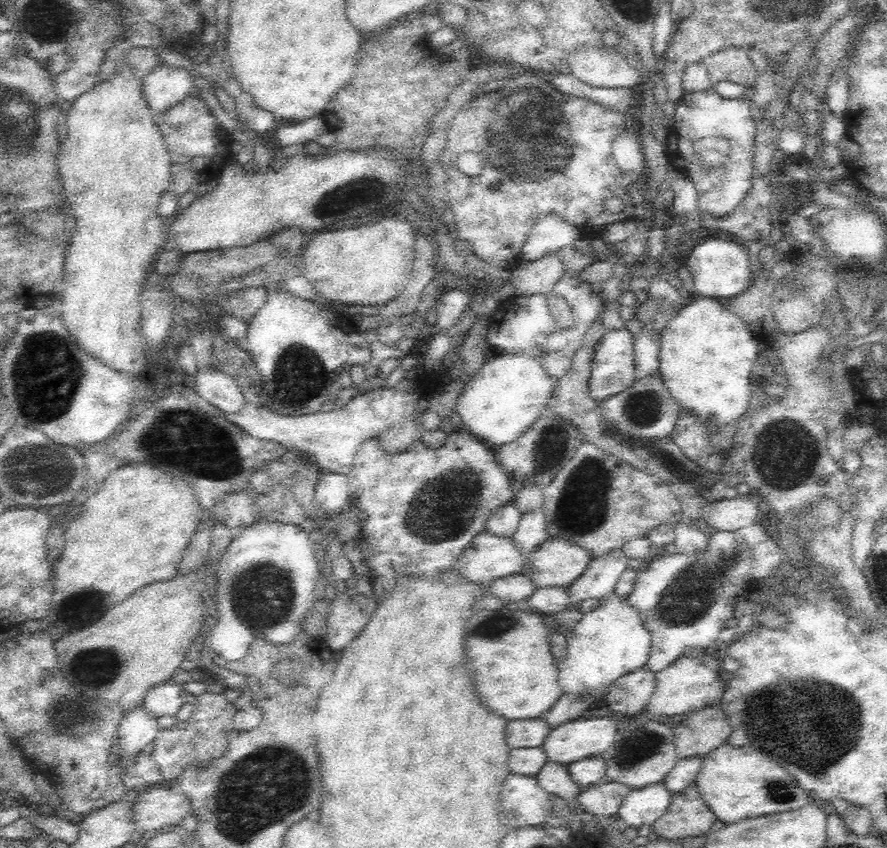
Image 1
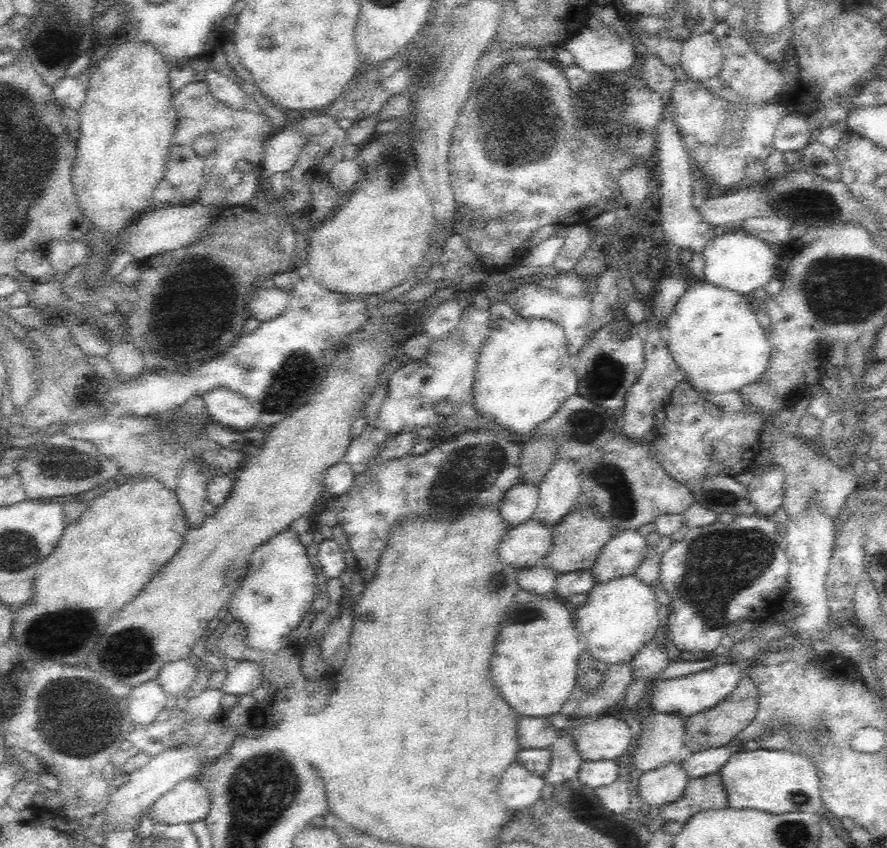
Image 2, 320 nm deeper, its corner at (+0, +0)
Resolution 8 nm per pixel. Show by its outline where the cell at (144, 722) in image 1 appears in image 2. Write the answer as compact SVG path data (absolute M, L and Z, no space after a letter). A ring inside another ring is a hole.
M156 679L132 687L128 699L128 715L132 724L150 724L166 706L169 694Z

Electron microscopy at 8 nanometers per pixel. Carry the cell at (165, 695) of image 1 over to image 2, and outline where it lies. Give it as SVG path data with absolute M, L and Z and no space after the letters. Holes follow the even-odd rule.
M189 660L168 663L162 666L156 681L169 696L180 698L200 674L192 663Z

